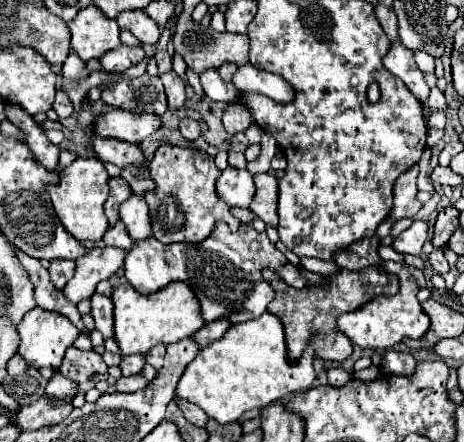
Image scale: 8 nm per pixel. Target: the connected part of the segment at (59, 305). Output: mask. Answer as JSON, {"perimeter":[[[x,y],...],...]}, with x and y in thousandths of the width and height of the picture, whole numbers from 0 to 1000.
{"perimeter":[[[34,563],[34,581],[39,581],[39,590],[52,600],[52,609],[69,627],[69,640],[73,640],[73,654],[78,654],[78,686],[82,686],[82,695],[91,695],[99,704],[121,704],[121,708],[147,717],[168,740],[172,753],[190,753],[185,740],[177,735],[177,713],[168,708],[164,690],[155,690],[134,667],[134,658],[112,645],[112,636],[103,627],[103,613],[86,600],[86,590],[73,586],[73,581],[60,581],[56,572],[47,572],[39,563]]]}

